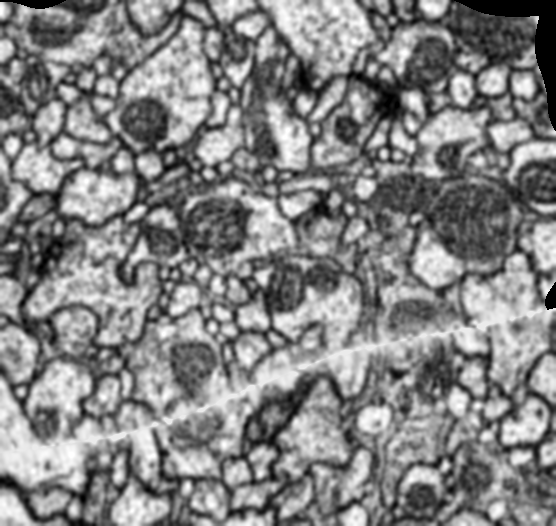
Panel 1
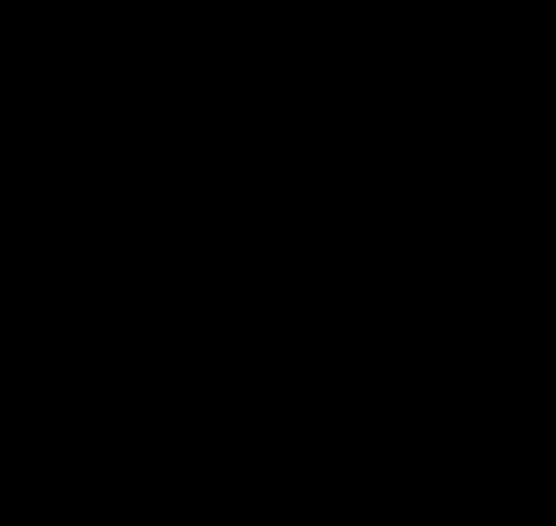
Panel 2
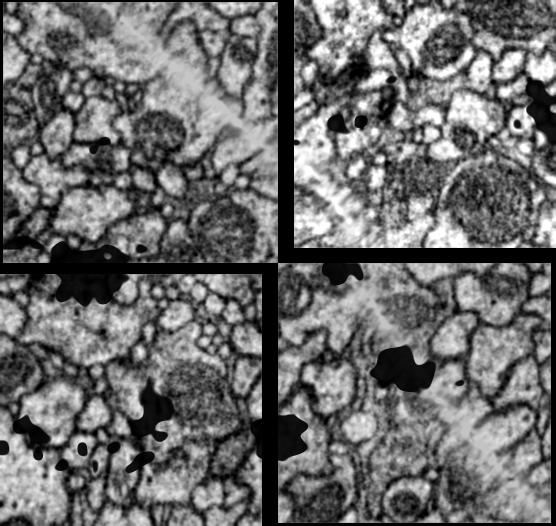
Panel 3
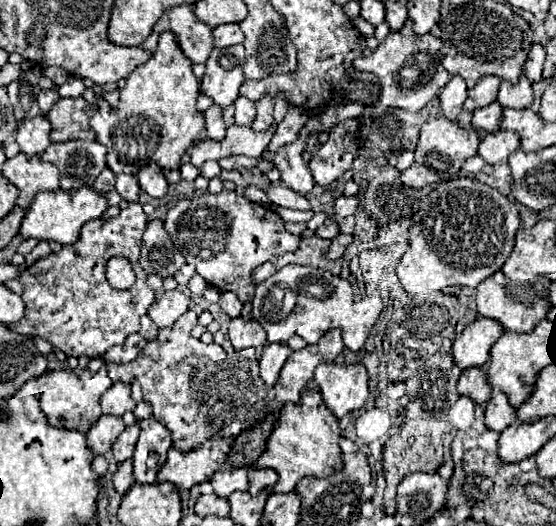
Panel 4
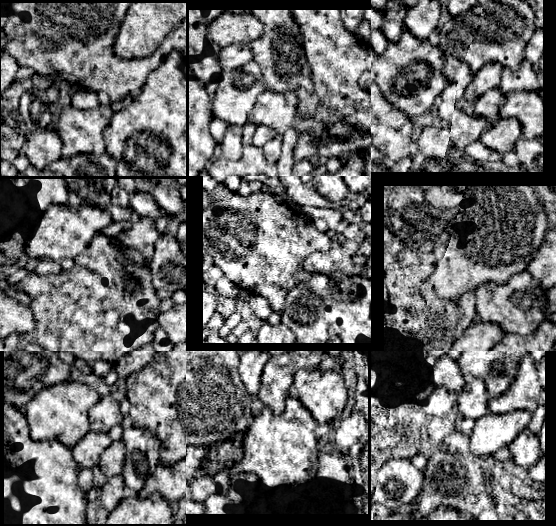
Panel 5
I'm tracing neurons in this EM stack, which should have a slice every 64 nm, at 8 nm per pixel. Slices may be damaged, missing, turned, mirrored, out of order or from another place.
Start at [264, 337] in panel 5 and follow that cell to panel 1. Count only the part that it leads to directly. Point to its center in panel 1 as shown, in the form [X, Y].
[253, 317]

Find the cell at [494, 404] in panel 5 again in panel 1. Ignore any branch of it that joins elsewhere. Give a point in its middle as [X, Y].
[544, 380]

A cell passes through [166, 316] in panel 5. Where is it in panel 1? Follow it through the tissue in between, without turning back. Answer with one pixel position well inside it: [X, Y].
[187, 296]

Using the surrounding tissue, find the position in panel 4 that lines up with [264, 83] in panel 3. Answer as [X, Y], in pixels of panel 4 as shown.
[252, 89]

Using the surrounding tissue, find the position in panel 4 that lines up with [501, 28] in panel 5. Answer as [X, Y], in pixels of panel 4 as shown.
[498, 46]

